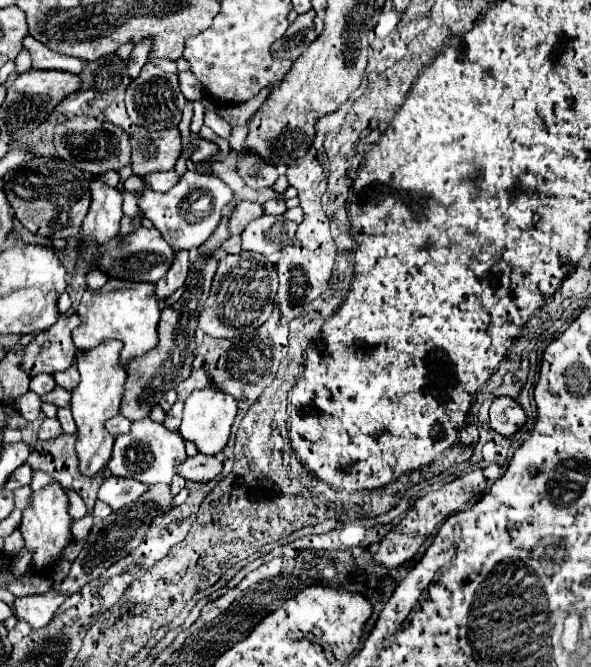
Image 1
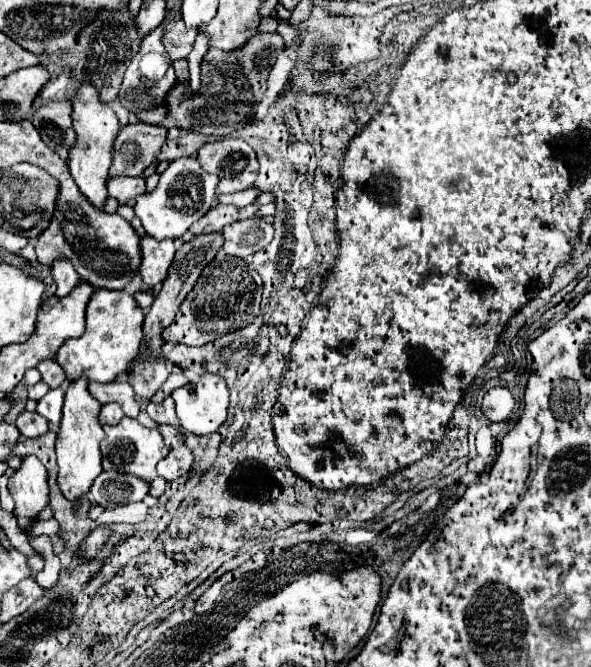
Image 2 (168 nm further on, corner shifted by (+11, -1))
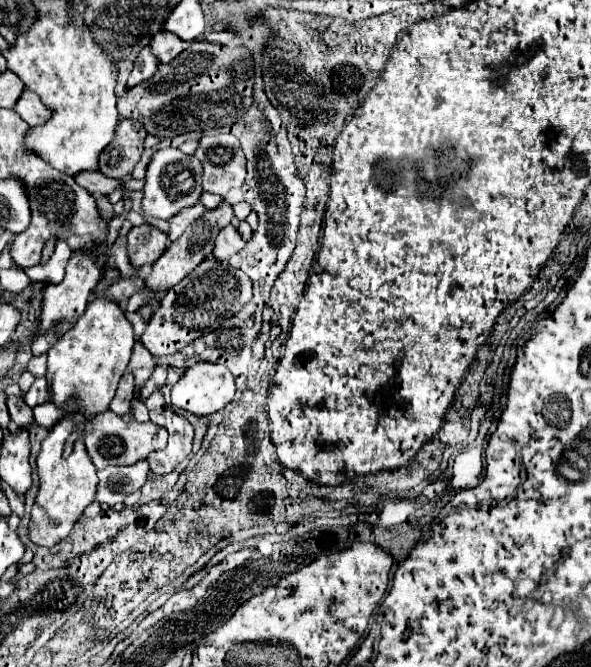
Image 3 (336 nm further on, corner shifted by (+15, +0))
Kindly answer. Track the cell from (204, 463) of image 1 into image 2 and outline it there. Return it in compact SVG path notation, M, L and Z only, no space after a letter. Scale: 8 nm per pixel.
M160 425L158 431L164 435L166 445L170 449L170 455L158 463L158 475L162 475L166 481L176 481L180 477L186 477L194 463L192 451L180 441L178 431L174 427Z

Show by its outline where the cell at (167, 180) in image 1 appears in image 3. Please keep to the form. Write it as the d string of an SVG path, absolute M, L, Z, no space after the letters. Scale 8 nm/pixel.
M82 170L82 174L76 174L74 180L90 194L108 194L112 190L122 188L122 184L118 180L104 178L104 174L100 174L98 170Z

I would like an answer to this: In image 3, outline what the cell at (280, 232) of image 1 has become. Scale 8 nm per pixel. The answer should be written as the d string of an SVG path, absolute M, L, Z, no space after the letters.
M228 224L226 228L220 230L220 234L216 236L216 244L214 244L214 250L212 250L212 256L218 260L218 262L224 262L228 260L232 254L236 254L238 250L244 248L244 240L240 236L240 232Z

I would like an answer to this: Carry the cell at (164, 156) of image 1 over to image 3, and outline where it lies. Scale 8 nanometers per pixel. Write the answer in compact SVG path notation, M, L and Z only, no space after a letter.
M122 120L116 128L116 138L102 150L98 158L98 170L108 178L122 178L132 174L140 160L146 130L140 122Z

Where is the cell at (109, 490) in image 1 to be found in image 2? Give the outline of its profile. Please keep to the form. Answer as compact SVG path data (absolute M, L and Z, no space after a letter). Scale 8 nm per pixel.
M104 471L96 477L90 497L104 509L116 509L132 501L142 501L148 495L148 483L118 471Z

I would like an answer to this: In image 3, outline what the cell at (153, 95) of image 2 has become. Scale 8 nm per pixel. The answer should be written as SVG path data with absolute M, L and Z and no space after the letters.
M146 46L146 50L140 50L136 64L128 76L128 86L134 86L136 82L144 82L148 78L152 78L152 74L158 70L158 60L156 56L150 52L150 46Z

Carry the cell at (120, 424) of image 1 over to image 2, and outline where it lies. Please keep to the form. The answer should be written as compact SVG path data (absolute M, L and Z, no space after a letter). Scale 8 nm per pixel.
M108 403L102 407L98 421L100 421L100 425L118 425L122 417L124 417L122 407L118 403Z

